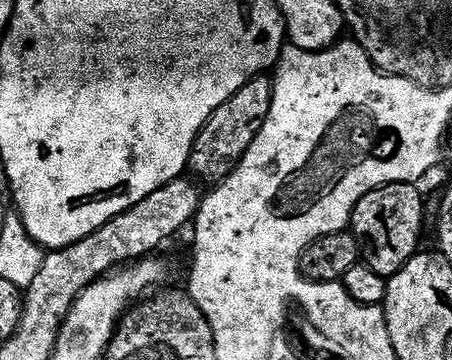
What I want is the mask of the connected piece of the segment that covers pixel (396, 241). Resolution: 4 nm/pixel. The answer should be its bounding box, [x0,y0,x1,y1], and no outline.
[350,183,424,278]

